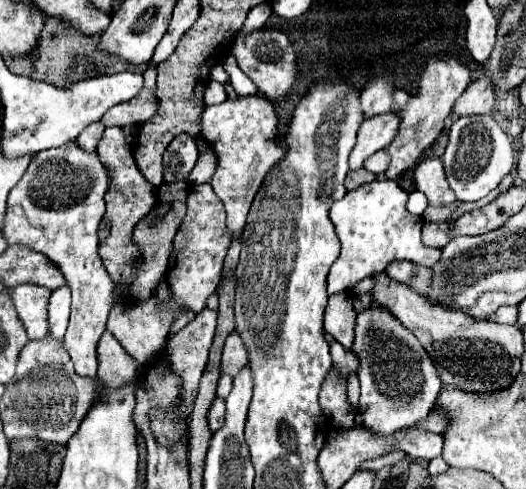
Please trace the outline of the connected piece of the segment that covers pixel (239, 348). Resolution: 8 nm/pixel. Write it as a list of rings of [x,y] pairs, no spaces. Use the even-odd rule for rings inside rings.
[[[231,333],[225,341],[225,349],[223,349],[223,357],[221,357],[221,373],[235,377],[245,365],[247,365],[245,345],[237,333]]]

